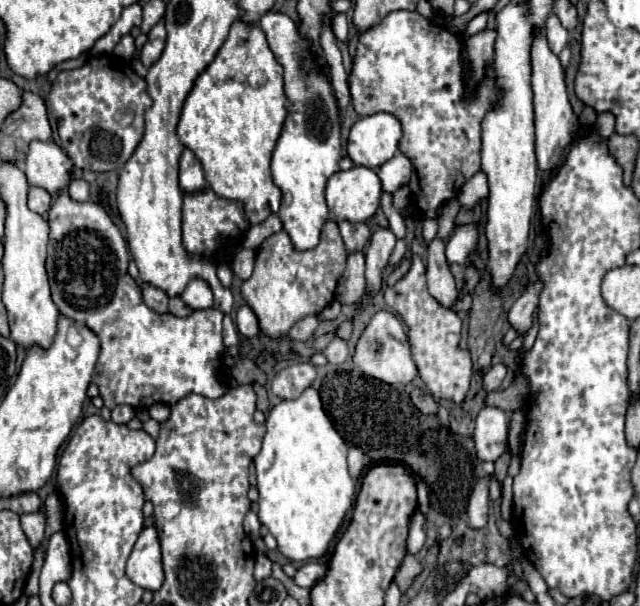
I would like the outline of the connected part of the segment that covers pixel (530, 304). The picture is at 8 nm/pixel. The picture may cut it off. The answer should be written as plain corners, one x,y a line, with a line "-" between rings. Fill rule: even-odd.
536,278
510,308
508,320
518,330
518,334
526,334
532,326
532,314
538,306
538,292
542,292
542,280

